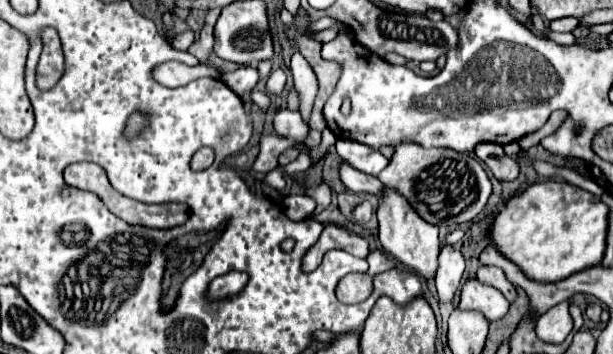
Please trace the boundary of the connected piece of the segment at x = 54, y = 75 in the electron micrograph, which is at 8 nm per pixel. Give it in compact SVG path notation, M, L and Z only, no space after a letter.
M51 27L41 31L43 49L37 65L37 87L51 89L64 73L64 56L58 33Z

